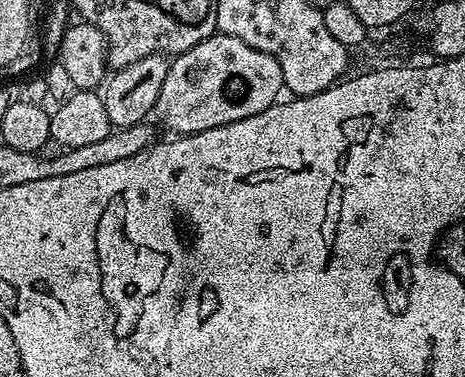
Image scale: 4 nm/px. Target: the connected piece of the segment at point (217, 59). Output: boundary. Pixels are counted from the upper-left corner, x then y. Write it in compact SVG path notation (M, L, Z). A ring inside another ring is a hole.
M214 34L199 42L199 46L191 46L191 50L178 52L169 60L167 78L163 78L163 90L159 90L155 116L156 119L161 119L163 127L173 131L170 133L192 136L194 132L227 126L243 118L263 114L263 110L278 103L280 96L277 95L284 88L283 70L279 70L279 62L275 62L271 54L263 54L263 50L255 50L255 46L239 42L239 38Z

